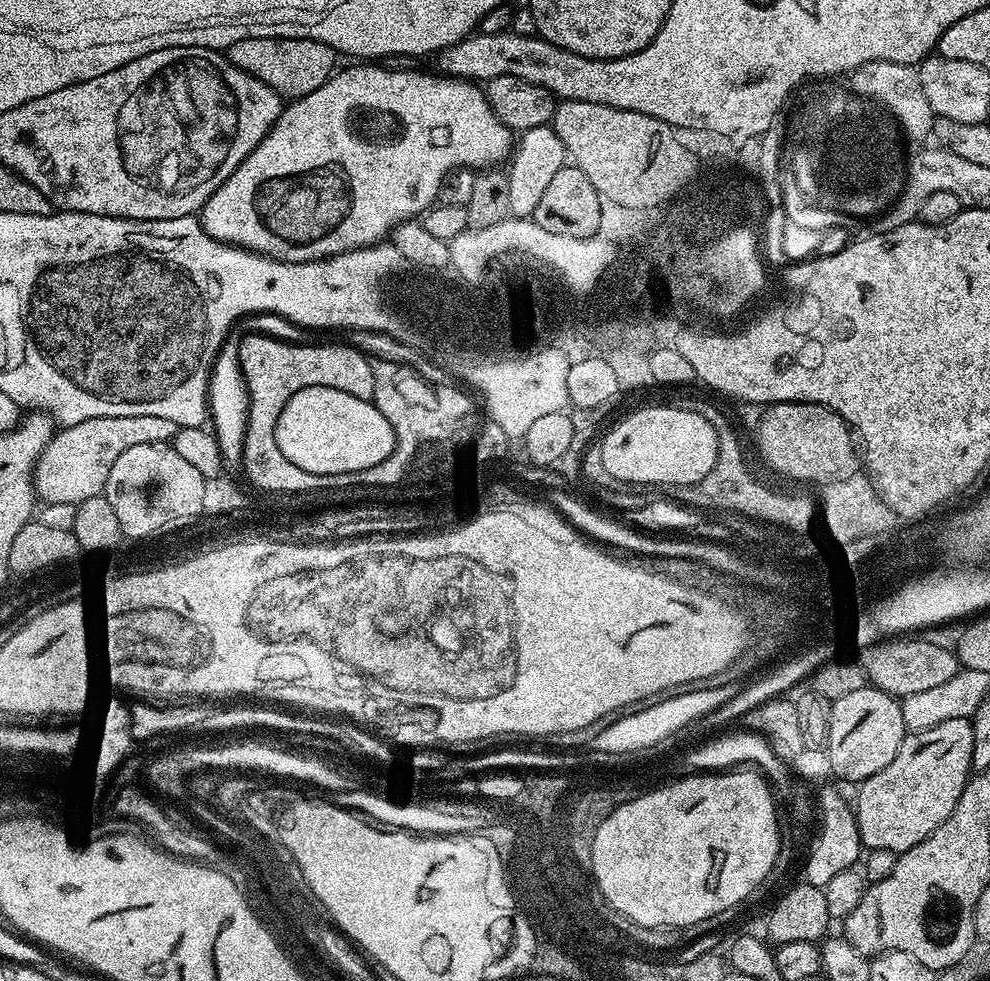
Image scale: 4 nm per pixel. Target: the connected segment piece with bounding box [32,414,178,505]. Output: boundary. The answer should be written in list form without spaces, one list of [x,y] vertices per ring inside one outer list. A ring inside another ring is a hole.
[[[134,414],[133,416],[107,416],[106,418],[90,418],[86,422],[78,422],[61,427],[49,440],[48,445],[36,460],[32,474],[32,486],[37,497],[41,496],[44,504],[66,502],[78,505],[86,498],[94,498],[104,491],[104,483],[110,474],[110,466],[118,462],[118,454],[122,454],[130,446],[143,444],[168,444],[175,438],[178,426],[170,422],[170,418],[158,418],[158,414]]]

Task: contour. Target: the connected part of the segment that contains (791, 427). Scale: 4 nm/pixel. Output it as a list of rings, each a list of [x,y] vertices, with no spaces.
[[[769,404],[764,408],[754,437],[760,443],[761,458],[778,475],[792,480],[809,480],[818,486],[840,483],[856,474],[862,464],[853,429],[837,412],[831,412],[823,404]]]

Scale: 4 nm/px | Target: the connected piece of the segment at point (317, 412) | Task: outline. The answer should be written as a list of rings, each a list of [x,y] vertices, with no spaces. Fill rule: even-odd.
[[[331,390],[330,394],[301,394],[290,398],[284,407],[288,412],[304,412],[304,428],[300,428],[300,420],[288,420],[288,432],[276,432],[276,440],[280,443],[282,454],[294,466],[309,471],[310,474],[342,474],[346,471],[360,471],[369,468],[369,462],[382,462],[392,452],[395,436],[390,424],[375,408],[372,400],[354,398],[354,394],[346,394],[342,390]],[[364,401],[364,412],[360,412],[360,403]],[[348,404],[356,404],[356,408],[348,408]],[[360,416],[364,416],[364,424],[360,424]]]

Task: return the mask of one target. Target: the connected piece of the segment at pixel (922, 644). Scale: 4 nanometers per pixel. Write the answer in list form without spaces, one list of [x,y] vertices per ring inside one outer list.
[[[892,638],[887,642],[877,642],[865,647],[858,656],[858,661],[865,668],[871,687],[880,688],[894,697],[903,698],[922,694],[922,690],[934,690],[942,682],[950,682],[962,665],[953,649],[943,643],[935,644],[926,638]]]

